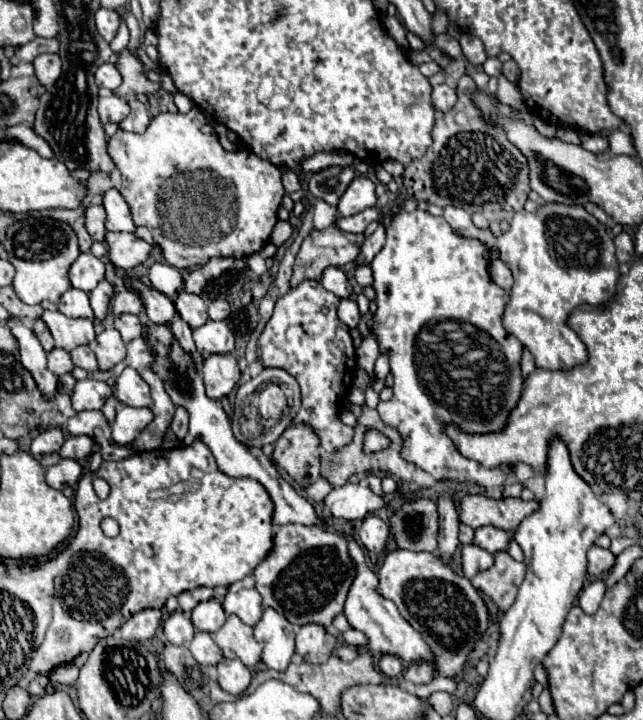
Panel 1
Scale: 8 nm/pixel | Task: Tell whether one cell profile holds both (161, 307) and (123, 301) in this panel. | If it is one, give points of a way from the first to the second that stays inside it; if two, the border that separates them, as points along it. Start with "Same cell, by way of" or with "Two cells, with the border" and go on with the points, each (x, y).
Two cells, with the border (122, 287), (128, 289), (129, 291), (136, 292), (137, 295), (140, 295), (140, 298), (143, 302), (143, 306)

